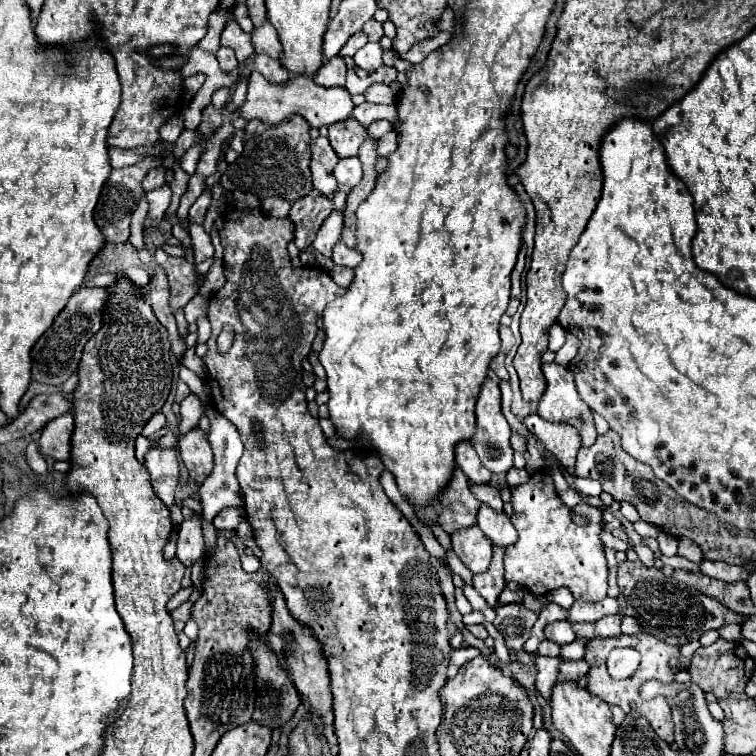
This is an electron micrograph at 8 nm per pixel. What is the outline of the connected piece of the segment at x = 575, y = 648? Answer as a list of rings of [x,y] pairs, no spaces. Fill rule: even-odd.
[[[574,641],[570,645],[564,645],[560,647],[560,659],[562,661],[578,661],[584,657],[584,647],[586,647],[586,641]]]

